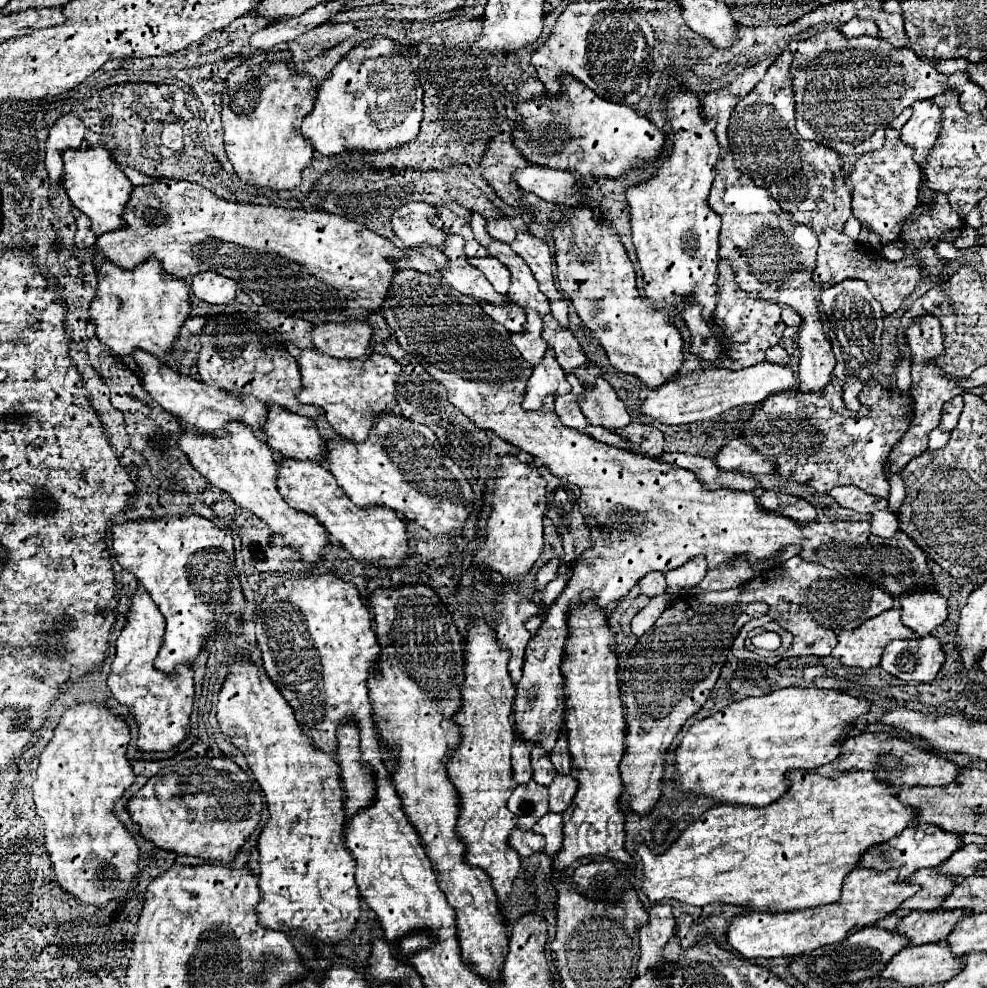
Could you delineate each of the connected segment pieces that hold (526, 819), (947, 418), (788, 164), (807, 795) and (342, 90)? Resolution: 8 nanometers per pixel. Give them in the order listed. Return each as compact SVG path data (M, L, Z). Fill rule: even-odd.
M533 780L525 786L517 786L507 802L507 808L515 814L517 828L531 830L533 824L537 824L541 820L541 816L545 816L549 812L547 788L535 784Z
M963 396L951 398L951 400L943 406L943 410L941 410L941 424L939 424L939 428L951 432L951 430L957 426L957 422L959 422L961 410L963 410Z
M785 50L769 66L761 82L733 108L727 136L735 166L757 186L769 190L781 210L789 212L797 224L815 230L819 238L817 268L813 272L815 282L821 286L835 286L847 278L863 280L869 284L875 300L881 302L883 312L891 316L919 286L919 260L909 254L897 264L889 262L879 250L869 246L863 248L857 240L845 234L845 222L851 218L851 190L845 184L839 154L827 146L819 146L815 140L803 140L795 128L795 98L789 72L791 62L793 54Z
M791 770L791 788L775 802L763 808L747 808L747 806L713 806L709 808L697 822L689 824L689 828L675 840L675 844L669 848L669 852L657 856L653 854L647 846L639 846L637 854L643 860L643 890L649 896L653 904L657 902L667 902L667 900L679 900L683 904L693 904L693 906L705 906L713 902L723 902L723 904L749 904L751 910L757 912L787 912L787 910L799 910L799 908L815 908L823 904L833 904L841 898L841 886L845 876L859 864L863 852L869 846L887 842L889 838L895 838L899 832L903 832L909 826L915 826L917 810L911 806L905 806L897 800L897 792L891 792L891 788L883 782L877 780L873 772L847 772L841 774L839 778L825 778L809 770Z
M375 36L365 40L357 48L353 48L321 82L317 88L317 98L311 114L305 116L301 132L311 140L313 148L323 156L335 156L347 150L361 152L387 152L403 146L419 134L419 122L423 120L423 90L417 90L417 102L409 106L409 114L405 114L405 122L397 122L397 126L389 126L389 130L381 130L381 126L373 126L369 122L369 106L365 106L365 98L361 98L361 66L369 62L369 58L395 58L395 50L417 50L415 46L403 46L387 36Z

